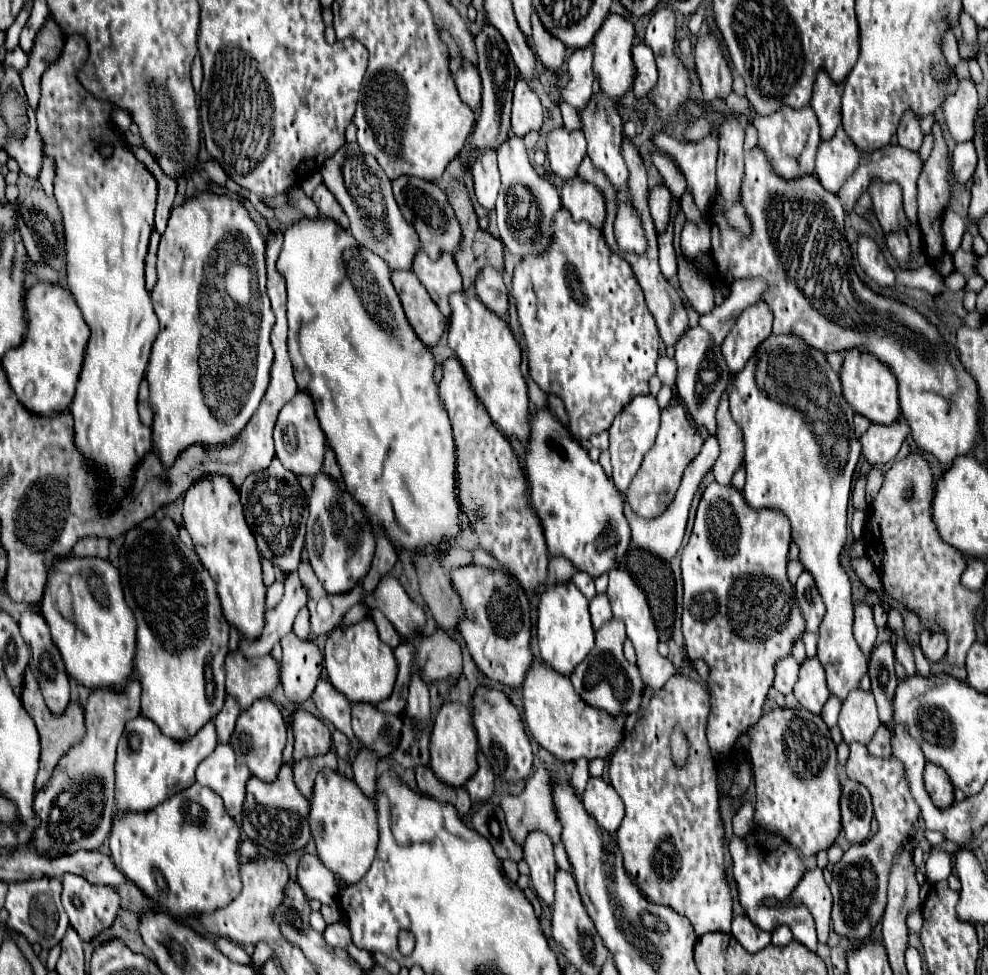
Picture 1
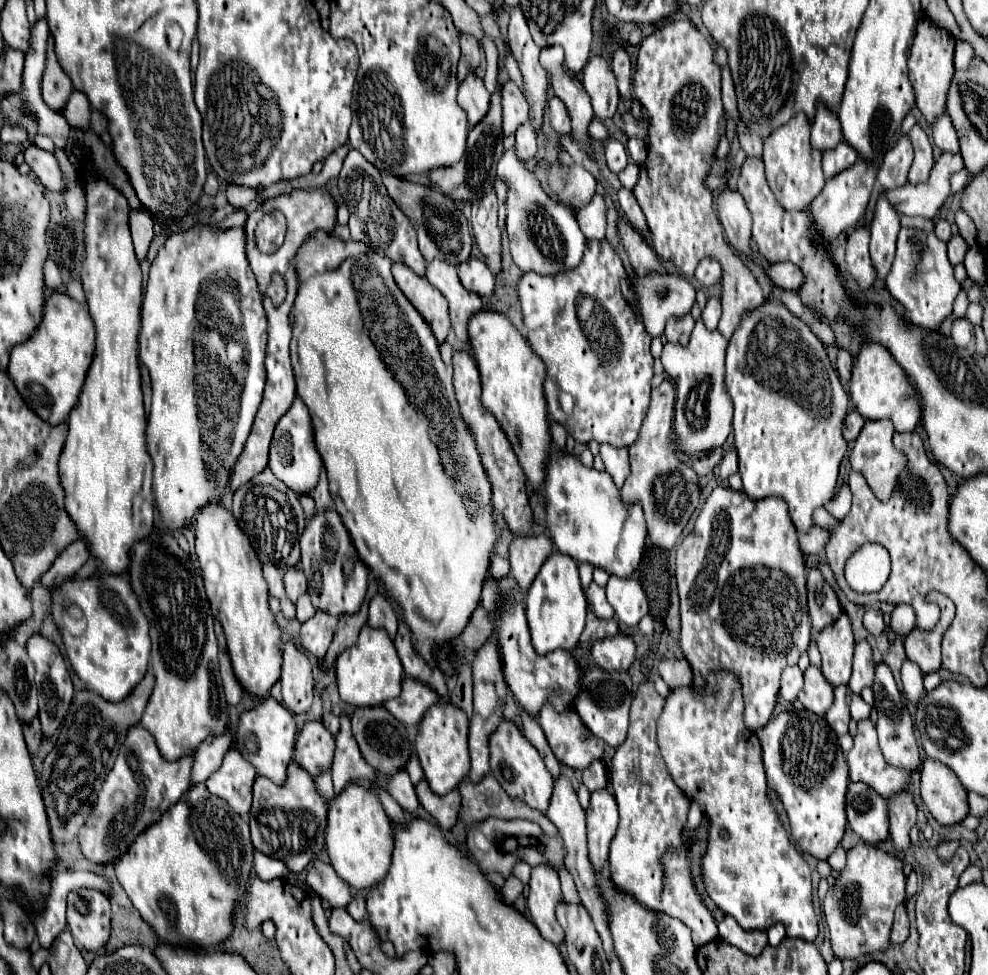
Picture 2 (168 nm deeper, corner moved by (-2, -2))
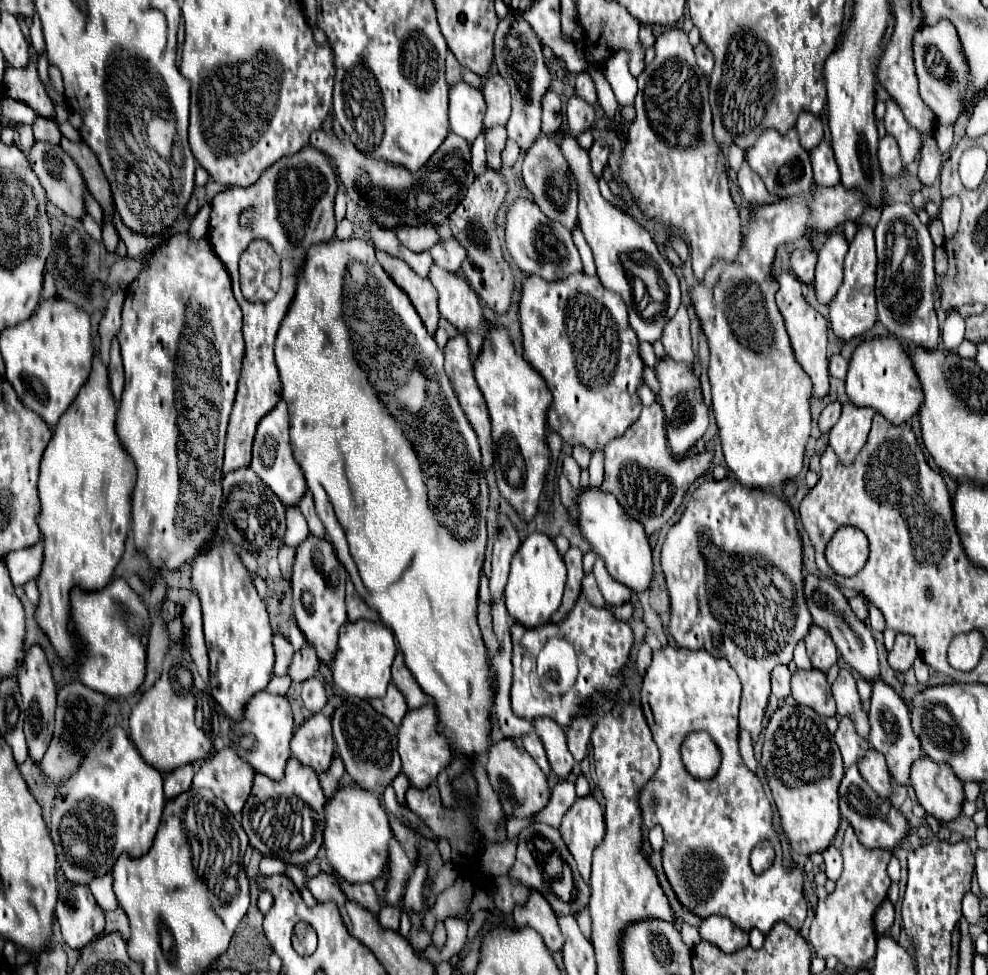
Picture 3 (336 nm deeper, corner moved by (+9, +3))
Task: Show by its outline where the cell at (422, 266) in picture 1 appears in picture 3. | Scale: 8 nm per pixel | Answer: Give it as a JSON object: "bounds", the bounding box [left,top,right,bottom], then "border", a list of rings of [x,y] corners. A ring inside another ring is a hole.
{"bounds":[428,264,488,358],"border":[[[436,264],[432,266],[428,278],[430,278],[430,282],[434,284],[434,288],[440,294],[440,316],[446,318],[450,324],[454,324],[458,328],[458,332],[468,338],[470,352],[476,358],[482,352],[484,334],[486,334],[486,326],[488,326],[488,320],[484,318],[478,294],[472,290],[472,286],[468,284],[468,280],[464,276],[460,276],[460,274],[448,274],[446,270],[440,270],[440,266],[436,266]]]}

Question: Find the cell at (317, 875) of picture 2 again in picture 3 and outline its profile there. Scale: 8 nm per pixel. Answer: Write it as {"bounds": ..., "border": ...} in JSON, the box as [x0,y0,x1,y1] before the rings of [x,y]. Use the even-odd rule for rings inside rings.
{"bounds":[340,880,382,914],"border":[[[342,880],[340,886],[342,886],[342,890],[348,894],[350,900],[358,902],[358,904],[364,906],[366,910],[370,910],[372,914],[378,914],[378,912],[380,912],[380,908],[382,908],[380,896],[376,894],[376,898],[374,898],[374,888],[372,888],[372,884],[348,884],[348,882]]]}

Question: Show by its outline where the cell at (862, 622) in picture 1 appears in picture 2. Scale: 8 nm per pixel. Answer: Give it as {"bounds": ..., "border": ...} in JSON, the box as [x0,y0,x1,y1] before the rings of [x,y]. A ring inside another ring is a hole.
{"bounds":[849,639,875,693],"border":[[[861,639],[855,645],[855,659],[853,659],[853,675],[849,681],[849,687],[855,693],[861,693],[863,687],[871,687],[875,677],[875,661],[873,661],[873,651],[867,639]]]}

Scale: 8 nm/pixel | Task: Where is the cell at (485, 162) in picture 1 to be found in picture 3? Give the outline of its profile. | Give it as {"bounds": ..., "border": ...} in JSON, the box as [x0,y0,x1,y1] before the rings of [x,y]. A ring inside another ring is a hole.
{"bounds":[448,170,514,314],"border":[[[488,170],[476,176],[472,186],[466,190],[460,206],[456,206],[456,210],[448,216],[452,236],[460,242],[460,246],[464,246],[468,254],[462,266],[462,274],[472,284],[476,294],[482,298],[482,302],[498,314],[508,312],[514,292],[514,274],[502,254],[502,246],[498,242],[498,232],[496,232],[496,212],[504,204],[506,194],[508,194],[508,180],[500,172]]]}

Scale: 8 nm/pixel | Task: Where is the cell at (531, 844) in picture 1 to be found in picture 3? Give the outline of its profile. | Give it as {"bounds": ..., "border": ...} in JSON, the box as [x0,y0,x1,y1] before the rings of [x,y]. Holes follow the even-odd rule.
{"bounds":[514,892,564,952],"border":[[[538,892],[530,894],[530,900],[526,902],[526,906],[514,908],[514,926],[516,928],[524,928],[524,926],[534,928],[542,936],[542,940],[550,952],[558,952],[564,946],[564,936],[558,928],[556,914],[550,908],[550,904],[544,900],[544,896]]]}

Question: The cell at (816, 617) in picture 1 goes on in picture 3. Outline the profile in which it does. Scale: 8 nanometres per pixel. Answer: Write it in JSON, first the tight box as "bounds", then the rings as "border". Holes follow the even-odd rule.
{"bounds":[804,574,880,682],"border":[[[808,574],[808,576],[806,576],[806,584],[804,584],[804,596],[806,596],[808,610],[810,610],[810,614],[812,614],[814,624],[820,626],[820,628],[824,628],[824,630],[832,636],[832,640],[834,640],[834,644],[836,644],[840,656],[842,656],[854,670],[858,670],[868,682],[874,682],[876,678],[880,678],[880,666],[878,666],[878,654],[876,654],[876,642],[874,642],[874,638],[872,638],[868,626],[866,626],[864,622],[860,622],[860,620],[852,614],[852,610],[850,610],[850,606],[848,606],[848,600],[842,596],[842,592],[838,590],[838,586],[834,586],[828,578],[818,578],[818,576],[810,576],[810,574]]]}

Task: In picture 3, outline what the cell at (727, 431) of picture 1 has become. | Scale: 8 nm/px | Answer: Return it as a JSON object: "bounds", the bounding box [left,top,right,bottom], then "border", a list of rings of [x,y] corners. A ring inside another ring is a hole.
{"bounds":[600,402,712,536],"border":[[[654,402],[642,408],[638,420],[620,438],[604,446],[604,482],[600,488],[602,492],[614,494],[626,514],[644,524],[648,536],[658,532],[674,516],[688,486],[710,468],[712,458],[712,452],[702,452],[692,458],[674,458],[660,436],[664,436],[664,412],[660,404]]]}

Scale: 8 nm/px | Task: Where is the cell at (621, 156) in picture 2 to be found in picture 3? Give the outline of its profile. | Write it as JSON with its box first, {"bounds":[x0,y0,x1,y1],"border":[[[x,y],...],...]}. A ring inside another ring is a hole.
{"bounds":[588,142,608,178],"border":[[[594,142],[594,146],[588,150],[588,156],[590,156],[592,174],[596,174],[596,178],[600,178],[604,166],[606,166],[606,160],[608,160],[608,146],[602,142]]]}

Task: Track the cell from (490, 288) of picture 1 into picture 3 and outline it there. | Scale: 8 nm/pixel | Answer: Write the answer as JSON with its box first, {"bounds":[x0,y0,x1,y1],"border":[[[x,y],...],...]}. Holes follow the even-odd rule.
{"bounds":[428,238,466,272],"border":[[[444,238],[444,240],[436,242],[436,246],[432,246],[432,250],[428,250],[428,252],[434,258],[434,262],[448,272],[458,272],[466,258],[464,248],[454,238]]]}

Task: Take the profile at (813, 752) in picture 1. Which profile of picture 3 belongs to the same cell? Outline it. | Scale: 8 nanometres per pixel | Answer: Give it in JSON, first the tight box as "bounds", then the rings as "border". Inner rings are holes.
{"bounds":[760,704,844,856],"border":[[[790,704],[780,706],[768,722],[760,764],[766,772],[768,786],[772,790],[772,798],[774,798],[774,804],[780,814],[780,822],[790,840],[792,850],[796,854],[806,854],[806,856],[810,856],[814,852],[824,852],[840,828],[838,786],[844,776],[840,750],[838,750],[836,742],[832,740],[832,736],[828,734],[824,718],[808,706],[790,706]]]}

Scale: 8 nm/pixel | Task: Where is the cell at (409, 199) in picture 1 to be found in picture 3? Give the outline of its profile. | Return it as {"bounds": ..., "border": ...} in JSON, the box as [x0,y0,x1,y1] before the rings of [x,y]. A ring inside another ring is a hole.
{"bounds":[396,224,440,252],"border":[[[428,224],[414,226],[414,228],[398,226],[396,236],[398,236],[400,244],[404,248],[412,250],[412,252],[424,252],[424,250],[428,250],[430,246],[434,246],[440,240],[440,236],[436,232],[436,226],[428,226]]]}

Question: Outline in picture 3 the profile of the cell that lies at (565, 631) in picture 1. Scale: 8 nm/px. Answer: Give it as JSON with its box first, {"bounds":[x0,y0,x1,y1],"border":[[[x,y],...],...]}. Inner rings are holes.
{"bounds":[506,532,566,628],"border":[[[534,532],[526,540],[520,542],[516,556],[512,556],[510,562],[510,574],[508,574],[508,586],[506,586],[506,608],[508,614],[520,622],[522,626],[536,628],[550,622],[552,612],[558,610],[562,592],[566,584],[566,566],[562,562],[562,556],[558,554],[552,538],[546,534]]]}

